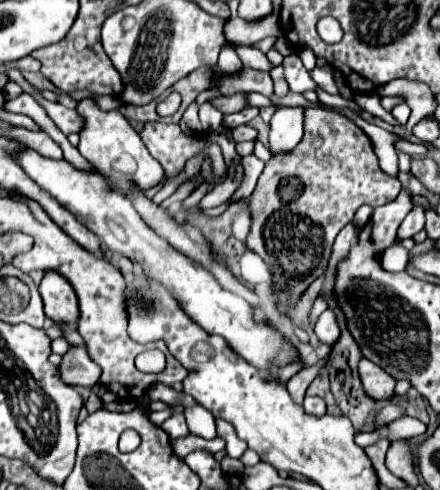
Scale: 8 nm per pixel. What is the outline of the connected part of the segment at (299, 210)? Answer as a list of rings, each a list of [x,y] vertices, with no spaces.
[[[321,108],[310,112],[310,119],[304,120],[303,138],[294,148],[293,154],[269,160],[257,182],[257,188],[247,200],[251,210],[251,230],[245,240],[245,246],[247,250],[263,258],[263,262],[273,274],[275,286],[285,288],[287,300],[279,302],[279,312],[285,316],[291,316],[291,308],[297,302],[297,298],[309,288],[309,284],[317,276],[325,272],[333,240],[345,224],[353,222],[357,208],[363,204],[369,204],[373,208],[387,204],[397,198],[402,189],[398,178],[385,174],[379,168],[377,156],[371,148],[371,140],[359,126],[355,126],[351,120],[337,112]]]

